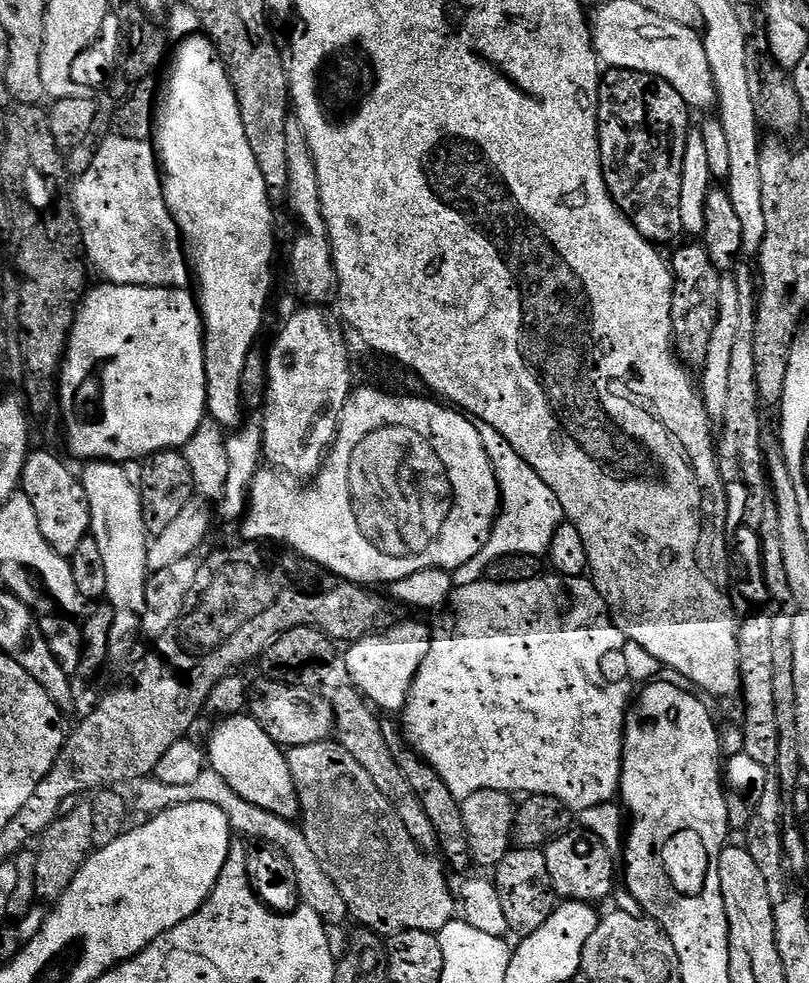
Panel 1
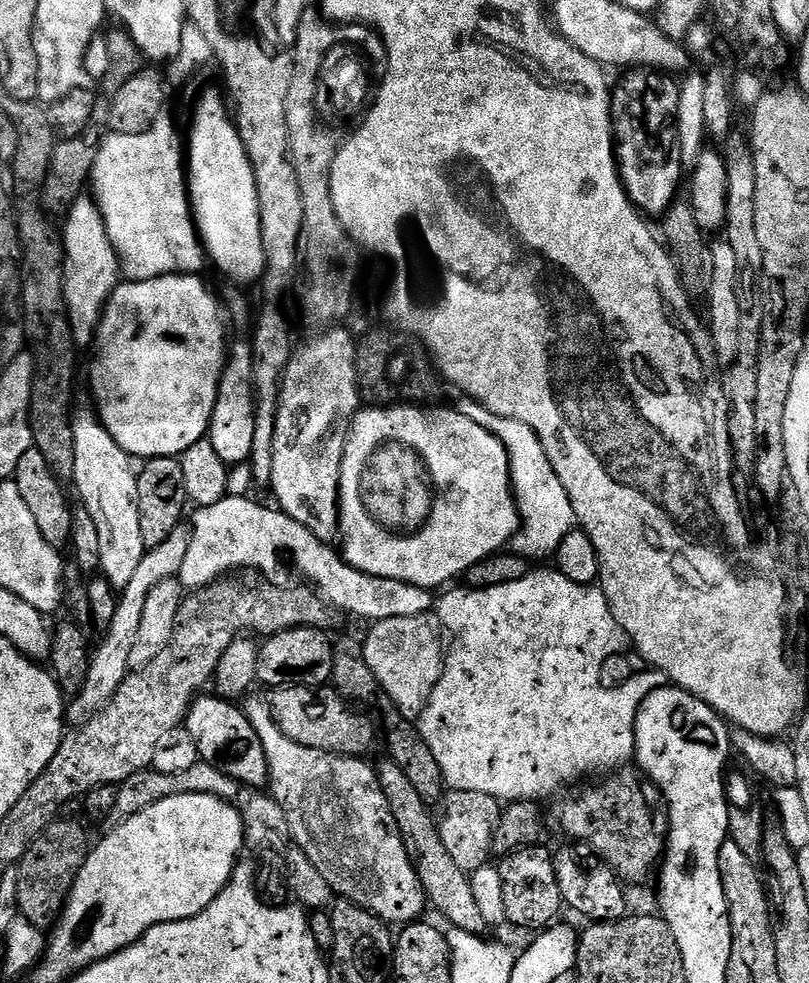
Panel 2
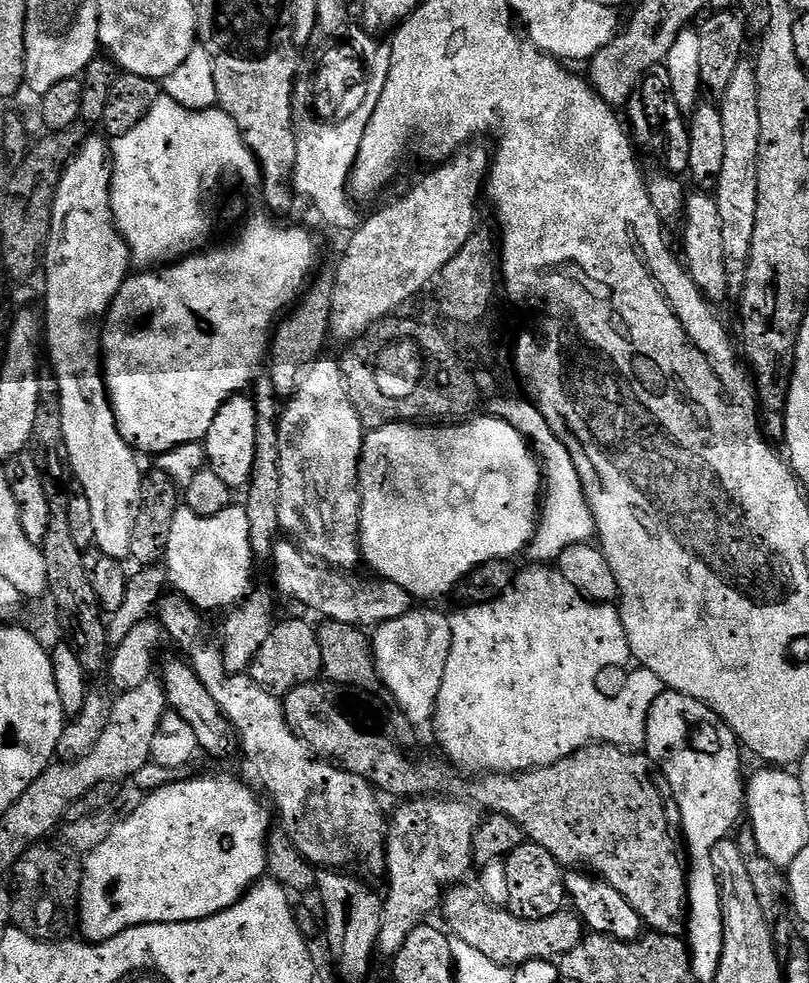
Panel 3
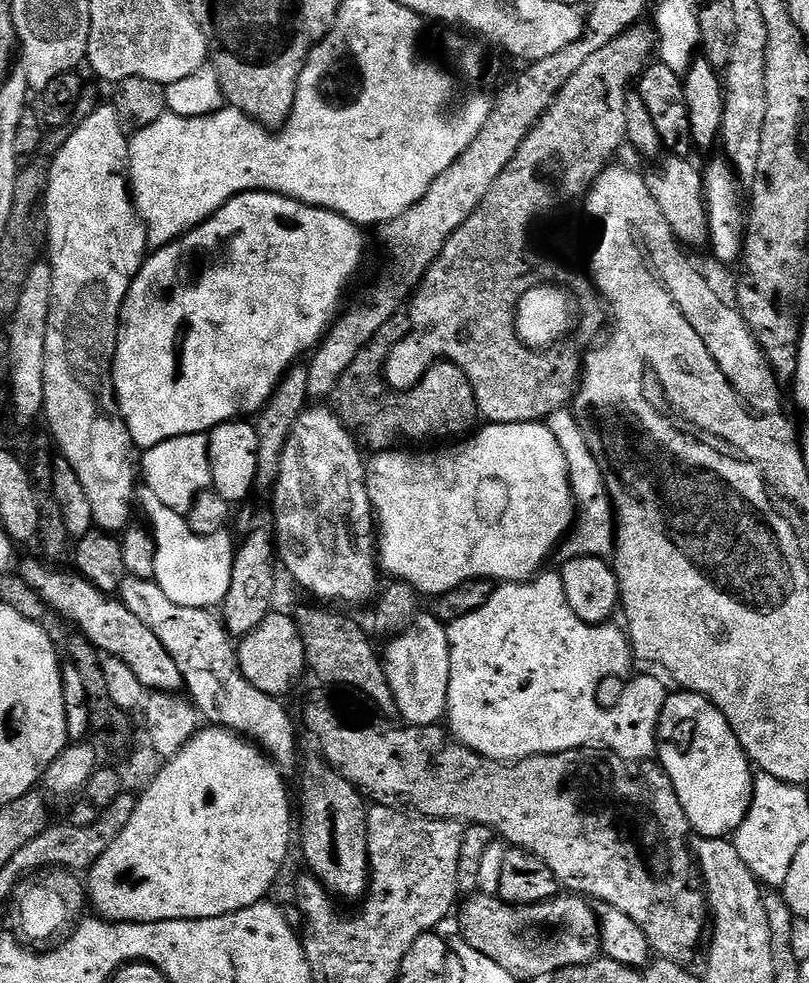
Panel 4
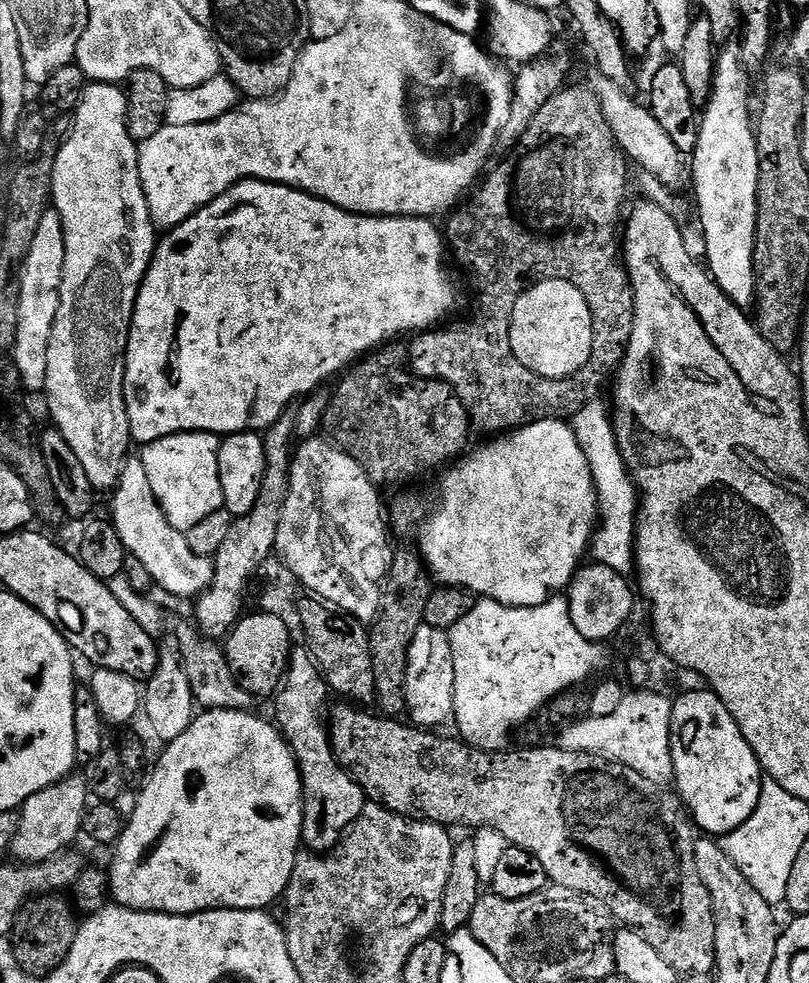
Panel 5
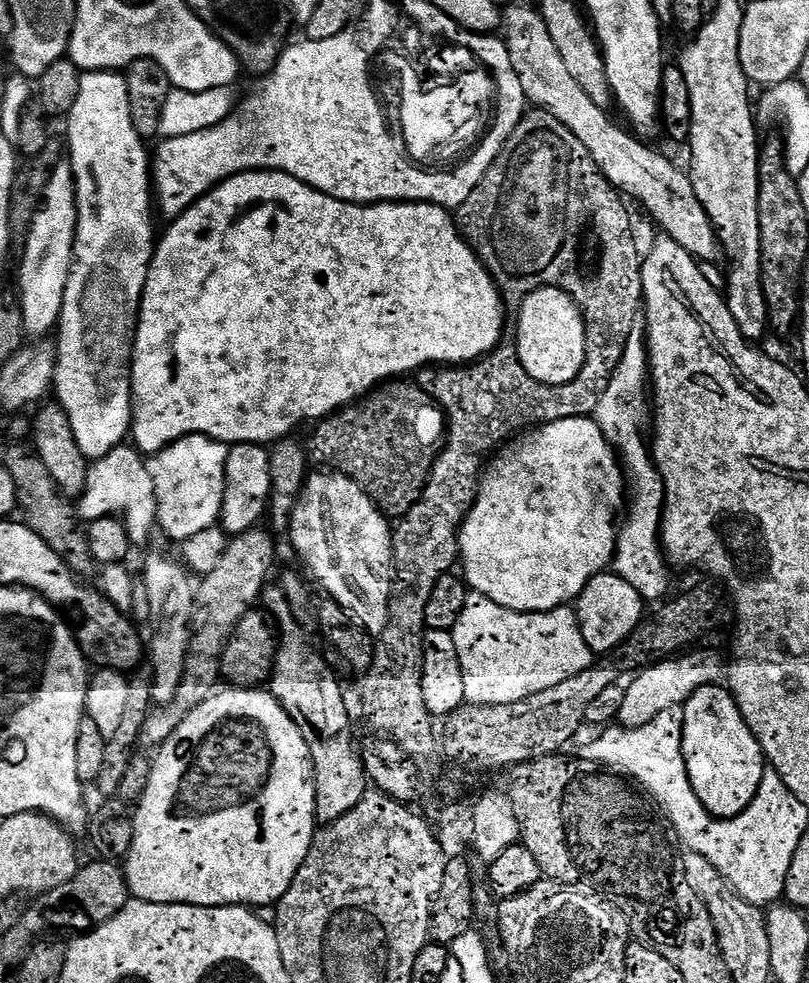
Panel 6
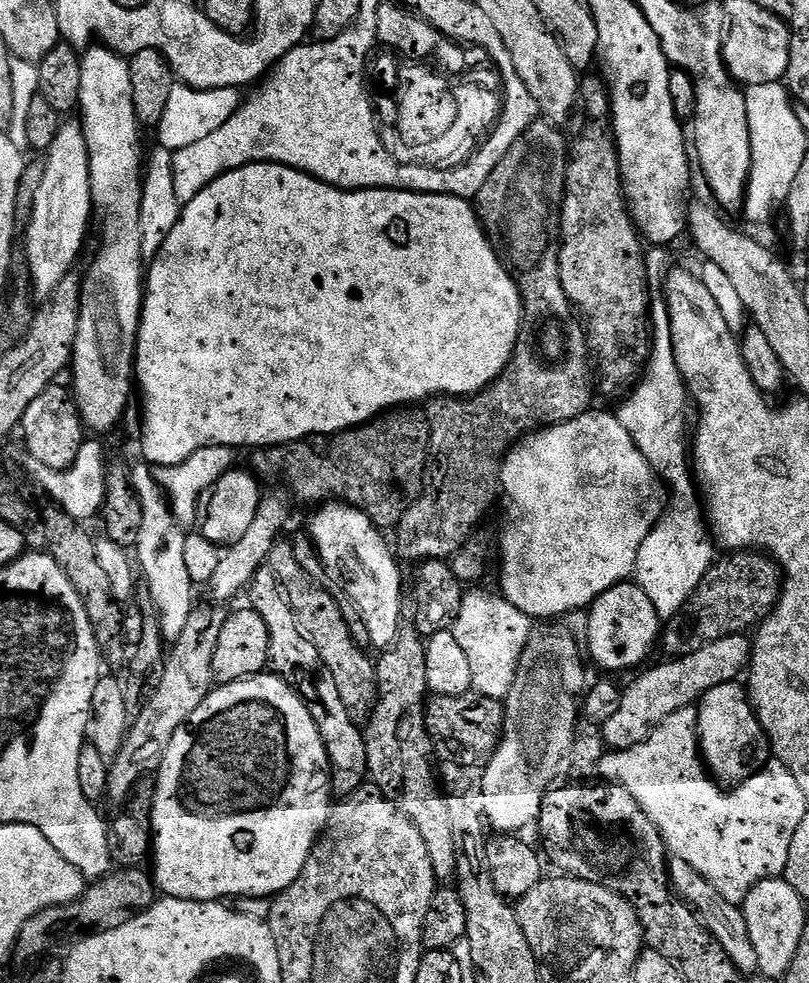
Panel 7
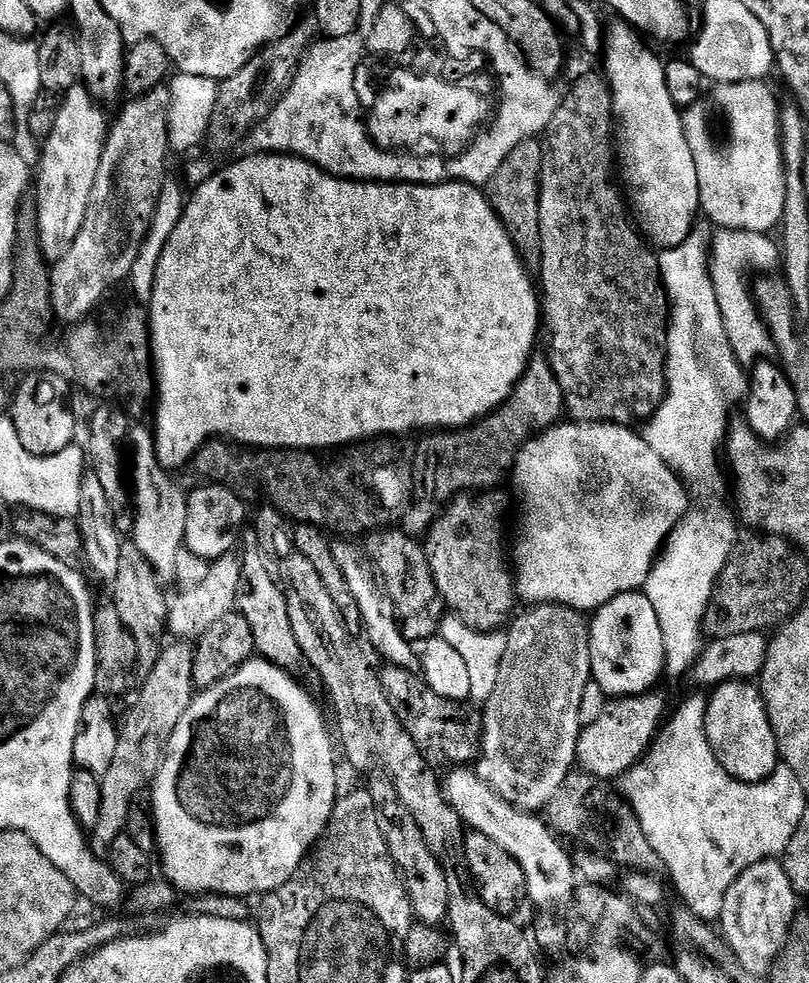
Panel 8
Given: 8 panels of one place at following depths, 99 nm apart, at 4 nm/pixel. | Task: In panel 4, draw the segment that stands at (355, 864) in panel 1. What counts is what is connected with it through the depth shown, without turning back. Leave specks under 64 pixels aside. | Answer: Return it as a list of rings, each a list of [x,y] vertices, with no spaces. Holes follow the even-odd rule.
[[[129,575],[122,582],[118,599],[126,606],[126,610],[130,610],[130,614],[134,614],[134,618],[146,622],[146,626],[154,630],[154,638],[158,638],[158,642],[166,646],[170,658],[174,658],[174,666],[182,670],[184,688],[199,715],[205,721],[208,719],[209,725],[227,728],[228,731],[251,740],[272,757],[273,764],[288,770],[296,760],[296,728],[292,725],[287,710],[280,705],[283,703],[277,697],[262,694],[262,690],[254,690],[254,686],[246,682],[246,678],[240,673],[236,648],[228,635],[227,628],[224,627],[223,619],[215,611],[206,608],[178,606],[178,602],[170,602],[170,598],[166,598],[162,586],[158,586],[155,580],[143,580]]]

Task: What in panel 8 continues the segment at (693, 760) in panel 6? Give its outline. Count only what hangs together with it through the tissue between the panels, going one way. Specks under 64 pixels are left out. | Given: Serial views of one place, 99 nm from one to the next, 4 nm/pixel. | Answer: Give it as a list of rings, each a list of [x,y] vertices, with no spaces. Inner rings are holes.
[[[727,680],[716,685],[708,699],[706,738],[720,765],[735,780],[762,784],[781,763],[780,747],[768,717],[768,704],[759,687],[747,680]]]

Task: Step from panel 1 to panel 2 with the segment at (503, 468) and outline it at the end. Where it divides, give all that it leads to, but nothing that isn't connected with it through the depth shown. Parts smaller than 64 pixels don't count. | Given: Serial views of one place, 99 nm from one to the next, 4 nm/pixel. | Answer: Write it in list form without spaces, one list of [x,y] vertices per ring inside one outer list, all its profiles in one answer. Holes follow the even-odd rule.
[[[485,408],[479,409],[478,419],[483,428],[490,430],[490,434],[502,442],[508,455],[512,495],[516,498],[516,509],[520,511],[520,526],[510,541],[511,551],[525,556],[529,562],[536,562],[543,556],[551,557],[558,550],[558,542],[577,527],[574,506],[570,504],[566,486],[562,486],[558,474],[554,474],[554,466],[550,466],[550,458],[546,458],[546,450],[542,450],[542,442],[530,426]]]

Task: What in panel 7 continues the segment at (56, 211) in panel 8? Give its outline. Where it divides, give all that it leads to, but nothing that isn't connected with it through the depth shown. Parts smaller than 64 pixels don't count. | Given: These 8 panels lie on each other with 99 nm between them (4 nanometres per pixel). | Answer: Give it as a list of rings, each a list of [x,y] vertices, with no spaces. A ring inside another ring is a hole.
[[[61,123],[54,142],[49,146],[43,161],[42,186],[34,198],[34,214],[27,221],[28,274],[32,291],[37,297],[47,298],[58,290],[58,282],[73,271],[76,259],[84,248],[88,236],[88,219],[93,219],[90,162],[86,150],[84,129],[79,123]]]

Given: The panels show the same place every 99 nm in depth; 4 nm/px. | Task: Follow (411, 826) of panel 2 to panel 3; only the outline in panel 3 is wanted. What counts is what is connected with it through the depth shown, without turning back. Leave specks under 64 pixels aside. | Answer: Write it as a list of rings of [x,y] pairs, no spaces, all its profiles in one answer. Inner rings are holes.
[[[460,882],[449,887],[442,897],[443,923],[453,937],[486,954],[490,962],[505,966],[519,966],[531,960],[555,961],[578,946],[586,935],[579,916],[572,910],[561,910],[550,918],[523,920],[501,910],[484,897],[479,887]]]

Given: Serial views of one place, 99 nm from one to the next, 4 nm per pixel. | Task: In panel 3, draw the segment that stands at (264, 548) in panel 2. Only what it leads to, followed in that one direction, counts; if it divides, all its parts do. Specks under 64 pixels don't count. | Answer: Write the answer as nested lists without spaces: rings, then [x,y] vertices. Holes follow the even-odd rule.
[[[233,506],[213,516],[196,516],[194,510],[177,508],[168,539],[166,580],[193,608],[228,610],[239,604],[254,588],[252,563],[250,522],[243,507]],[[284,538],[273,549],[270,563],[276,567],[276,588],[284,596],[305,604],[312,612],[317,612],[325,621],[348,623],[363,630],[375,630],[394,618],[402,618],[413,611],[414,598],[402,586],[383,578],[363,580],[356,574],[345,574],[313,562],[303,548],[291,539]]]

